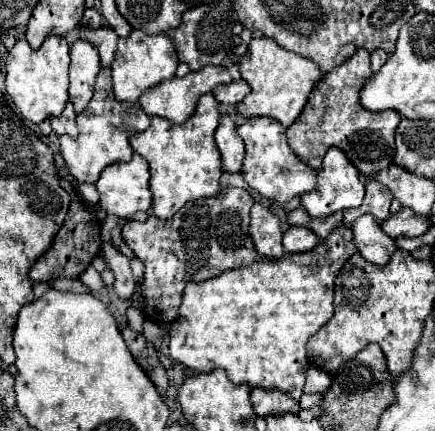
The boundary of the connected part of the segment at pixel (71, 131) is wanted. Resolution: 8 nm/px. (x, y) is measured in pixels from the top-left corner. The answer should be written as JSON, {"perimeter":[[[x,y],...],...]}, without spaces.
{"perimeter":[[[67,103],[67,107],[63,109],[63,115],[61,115],[61,117],[51,117],[51,127],[53,127],[53,133],[55,133],[57,137],[61,137],[61,135],[71,135],[71,137],[75,137],[75,135],[77,135],[75,111],[73,111],[71,103]]]}

